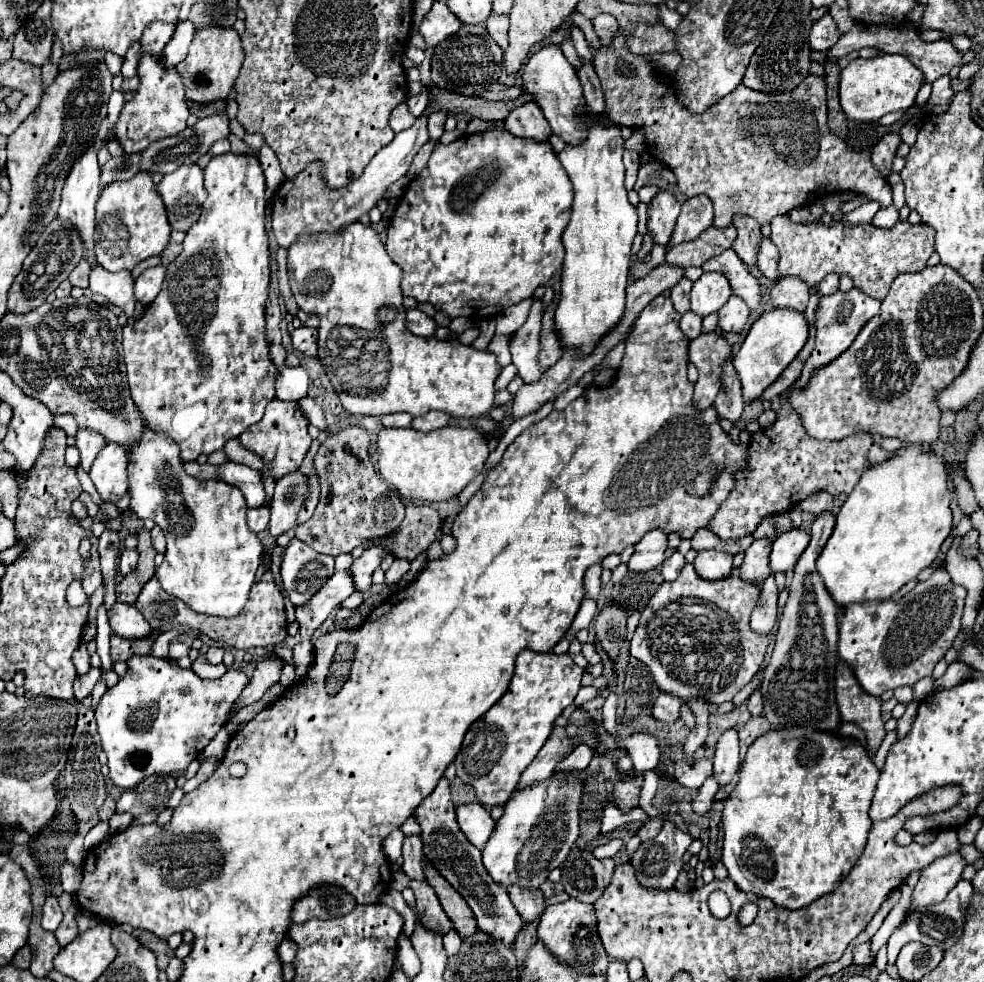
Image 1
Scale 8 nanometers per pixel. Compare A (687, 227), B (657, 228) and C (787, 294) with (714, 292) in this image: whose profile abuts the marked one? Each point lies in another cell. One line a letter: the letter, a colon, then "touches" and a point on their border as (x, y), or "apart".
A: apart
B: apart
C: apart

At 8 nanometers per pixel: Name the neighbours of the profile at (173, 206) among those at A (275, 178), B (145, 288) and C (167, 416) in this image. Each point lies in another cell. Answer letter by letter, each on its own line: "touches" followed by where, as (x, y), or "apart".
A: apart
B: apart
C: touches (203, 203)

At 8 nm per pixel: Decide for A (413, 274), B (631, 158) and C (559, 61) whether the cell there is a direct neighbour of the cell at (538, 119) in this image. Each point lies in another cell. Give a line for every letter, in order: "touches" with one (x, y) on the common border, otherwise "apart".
A: touches (525, 137)
B: apart
C: touches (544, 115)

